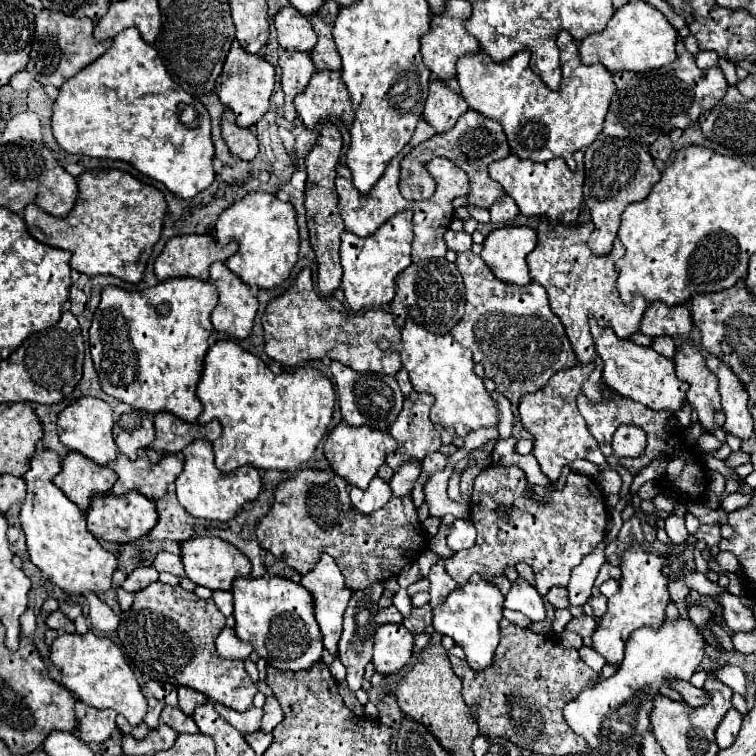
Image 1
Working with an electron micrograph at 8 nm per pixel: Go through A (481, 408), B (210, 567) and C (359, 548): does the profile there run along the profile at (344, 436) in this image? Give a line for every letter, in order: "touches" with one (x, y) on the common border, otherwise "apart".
A: apart
B: apart
C: touches (341, 476)

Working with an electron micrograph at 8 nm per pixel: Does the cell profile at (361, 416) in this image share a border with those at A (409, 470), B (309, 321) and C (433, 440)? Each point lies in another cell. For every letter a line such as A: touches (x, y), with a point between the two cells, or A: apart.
A: apart
B: touches (359, 370)
C: touches (398, 414)

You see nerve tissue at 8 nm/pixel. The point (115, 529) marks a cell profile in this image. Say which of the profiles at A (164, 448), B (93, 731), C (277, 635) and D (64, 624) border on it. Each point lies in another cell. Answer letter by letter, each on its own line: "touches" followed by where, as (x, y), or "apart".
A: apart
B: apart
C: apart
D: apart

